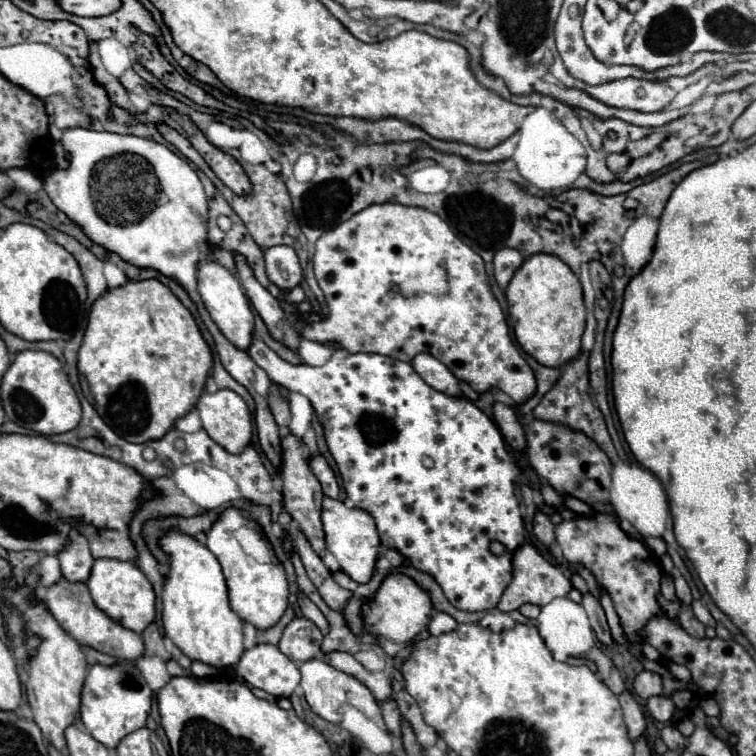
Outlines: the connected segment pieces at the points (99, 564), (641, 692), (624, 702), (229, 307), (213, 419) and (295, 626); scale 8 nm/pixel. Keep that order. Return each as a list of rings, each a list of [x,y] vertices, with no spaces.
[[[95,559],[91,575],[87,579],[89,591],[93,593],[93,601],[109,613],[115,621],[121,621],[127,629],[135,633],[143,633],[143,629],[155,619],[155,593],[149,579],[137,569],[133,561],[119,561],[119,559]]]
[[[641,671],[637,677],[635,677],[635,693],[641,697],[641,699],[649,699],[653,695],[661,695],[663,693],[663,685],[661,685],[661,677],[653,671]]]
[[[623,691],[619,695],[619,703],[623,707],[625,723],[629,727],[629,737],[635,741],[645,731],[645,715],[643,715],[643,709],[641,709],[641,705],[637,703],[637,699],[629,691]]]
[[[201,259],[197,265],[197,289],[199,295],[211,315],[211,319],[217,323],[217,327],[223,331],[223,335],[239,349],[247,349],[251,335],[253,335],[253,311],[249,307],[249,301],[241,289],[239,279],[227,271],[219,261],[215,259]]]
[[[231,389],[203,393],[197,401],[203,429],[229,453],[241,453],[252,442],[252,414],[247,403]]]
[[[295,617],[283,631],[279,649],[295,663],[303,663],[319,655],[323,633],[305,617]]]

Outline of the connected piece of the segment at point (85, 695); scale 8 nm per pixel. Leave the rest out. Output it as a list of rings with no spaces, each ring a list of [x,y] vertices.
[[[119,661],[115,665],[95,663],[89,667],[81,689],[79,719],[97,741],[101,741],[107,749],[115,749],[117,741],[121,741],[125,733],[133,733],[133,729],[141,729],[141,725],[145,725],[145,719],[151,711],[151,699],[153,691],[133,661]]]

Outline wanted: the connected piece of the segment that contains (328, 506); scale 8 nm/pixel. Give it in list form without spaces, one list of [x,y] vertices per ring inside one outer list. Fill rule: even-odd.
[[[325,497],[321,521],[323,521],[327,549],[337,557],[341,569],[349,573],[349,577],[353,577],[357,583],[369,581],[375,569],[375,561],[379,557],[379,533],[373,517],[369,517],[369,513],[365,513],[363,509],[349,509],[345,507],[343,501]]]

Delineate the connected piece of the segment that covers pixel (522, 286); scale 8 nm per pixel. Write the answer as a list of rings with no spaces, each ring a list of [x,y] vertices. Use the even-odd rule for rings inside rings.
[[[549,253],[529,255],[523,261],[523,265],[515,271],[515,275],[511,277],[505,295],[507,295],[507,305],[509,305],[509,317],[511,317],[513,329],[515,329],[515,339],[541,365],[561,367],[565,361],[573,359],[581,351],[581,335],[585,331],[583,291],[581,291],[581,283],[577,279],[577,275],[559,257],[549,255]]]

